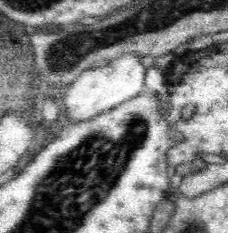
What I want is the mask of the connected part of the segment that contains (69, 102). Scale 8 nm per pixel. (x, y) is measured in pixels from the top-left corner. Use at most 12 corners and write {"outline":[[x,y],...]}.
{"outline":[[126,51],[81,73],[61,97],[88,120],[145,91],[146,68]]}

